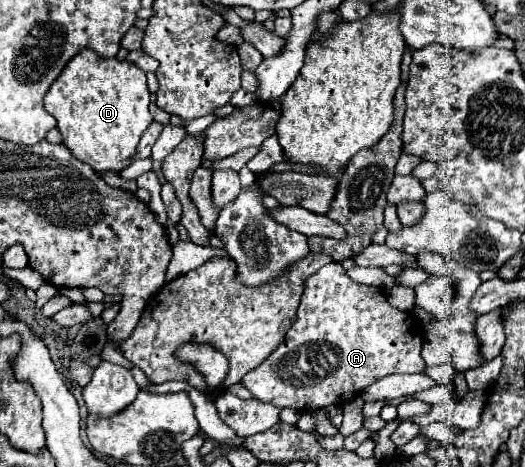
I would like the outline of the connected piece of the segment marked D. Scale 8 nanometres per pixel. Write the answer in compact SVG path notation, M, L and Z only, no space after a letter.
M83 49L79 55L75 55L63 69L63 73L57 77L57 81L51 85L51 89L45 95L45 111L51 113L57 119L57 129L63 135L65 147L83 163L93 167L95 171L111 171L119 173L123 167L129 167L131 155L135 155L135 147L143 135L143 131L151 125L153 117L149 113L149 101L151 93L147 89L145 73L127 61L111 59L99 59L95 51Z

